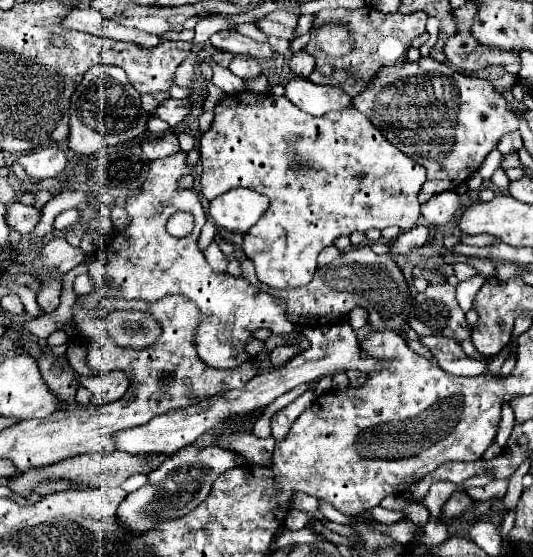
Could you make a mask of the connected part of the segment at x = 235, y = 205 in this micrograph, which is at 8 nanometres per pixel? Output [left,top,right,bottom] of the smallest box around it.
[208,188,270,234]

